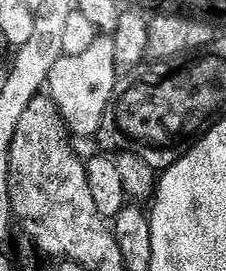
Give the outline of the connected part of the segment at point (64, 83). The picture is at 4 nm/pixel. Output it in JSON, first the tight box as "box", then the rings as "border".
{"box":[47,37,117,136],"border":[[[98,37],[94,41],[94,45],[90,45],[90,49],[86,49],[86,53],[63,54],[54,65],[54,69],[50,69],[47,94],[56,103],[56,108],[64,118],[64,124],[67,125],[73,136],[95,136],[99,132],[102,117],[116,95],[117,48],[117,40],[115,42],[112,37]]]}

